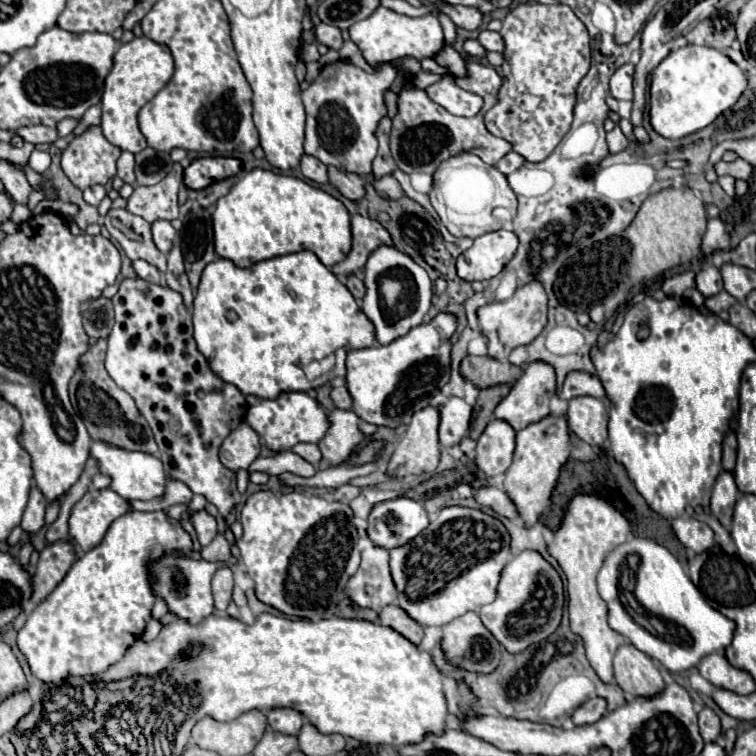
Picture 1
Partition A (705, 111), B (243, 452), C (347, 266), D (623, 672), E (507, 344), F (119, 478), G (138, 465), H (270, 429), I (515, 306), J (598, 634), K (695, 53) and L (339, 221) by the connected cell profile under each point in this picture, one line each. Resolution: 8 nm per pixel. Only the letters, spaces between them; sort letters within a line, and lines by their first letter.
A K
B
C
D
E I
F G
H
J
L

